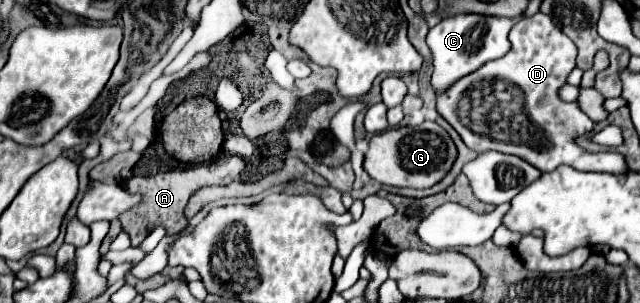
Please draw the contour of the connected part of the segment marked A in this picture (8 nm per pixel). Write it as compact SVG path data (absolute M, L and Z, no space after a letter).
M223 155L211 163L205 163L201 167L193 167L193 169L175 169L175 171L167 171L167 173L157 173L151 177L133 177L127 183L120 183L127 189L137 189L143 195L143 205L121 215L119 221L123 225L123 229L129 233L131 237L131 245L137 245L143 241L143 237L147 237L151 227L165 227L167 233L179 233L181 229L185 229L189 225L189 219L185 217L185 205L189 201L189 197L199 191L201 187L207 185L229 185L231 181L235 181L241 171L245 169L245 161L237 155Z

